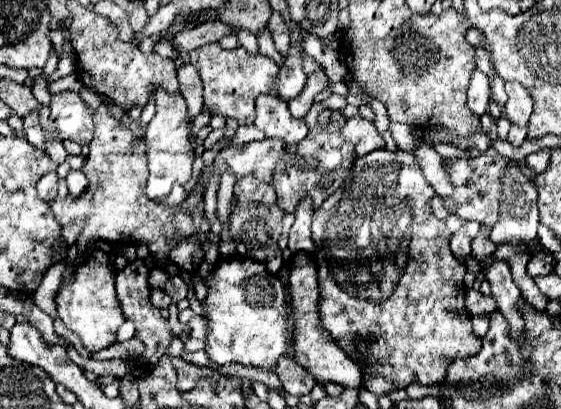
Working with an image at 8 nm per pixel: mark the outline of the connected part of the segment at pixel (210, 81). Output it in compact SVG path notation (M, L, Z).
M210 43L190 51L190 61L200 71L204 83L204 105L212 115L232 117L239 125L253 125L256 97L260 93L276 93L274 81L280 67L262 53L248 53L244 47L226 51L218 43Z

